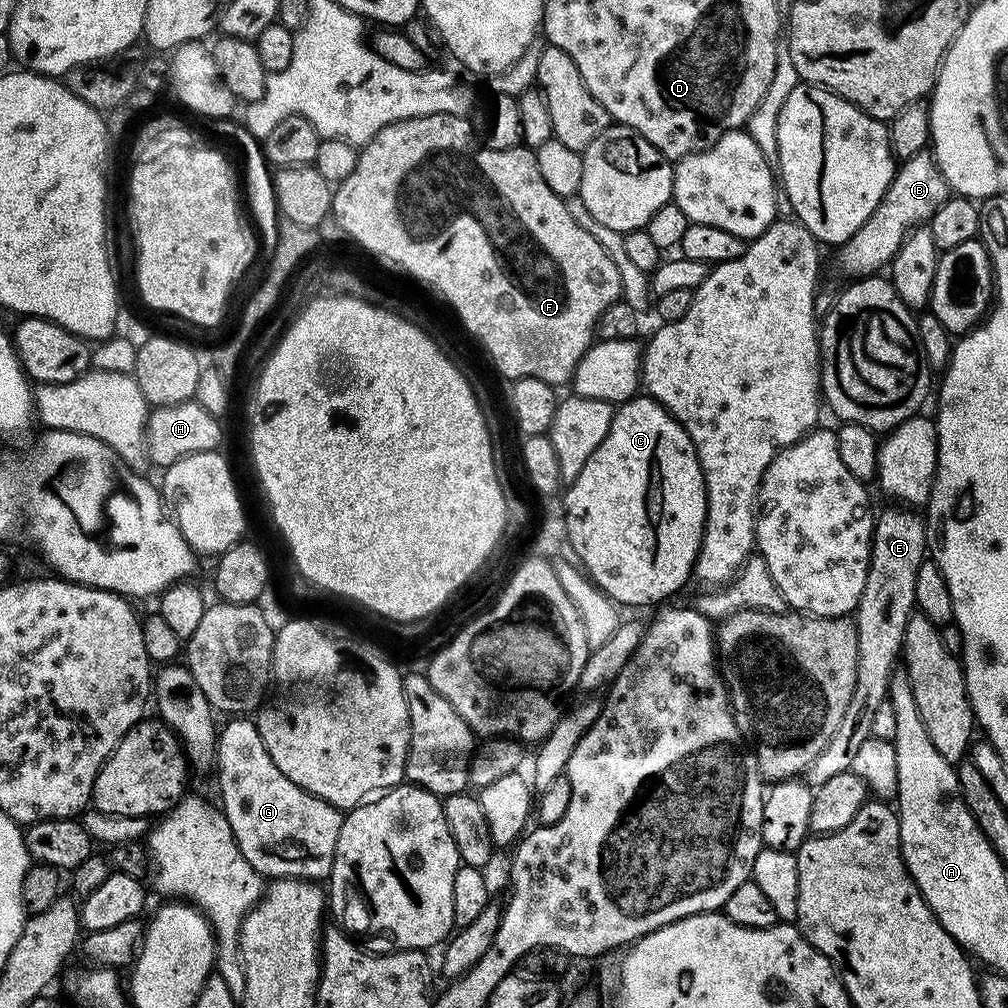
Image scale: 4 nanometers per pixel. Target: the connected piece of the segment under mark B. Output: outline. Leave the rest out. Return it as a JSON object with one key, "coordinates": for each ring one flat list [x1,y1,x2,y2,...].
{"coordinates":[[929,149,907,157,897,169,874,214,848,239,847,244,839,249,841,270,848,278,863,278,873,275,873,272,879,271,883,265,889,265,909,232,927,223,949,198,949,186]]}

